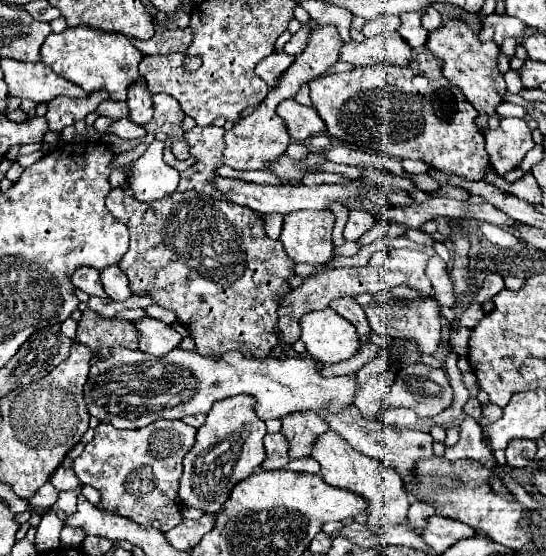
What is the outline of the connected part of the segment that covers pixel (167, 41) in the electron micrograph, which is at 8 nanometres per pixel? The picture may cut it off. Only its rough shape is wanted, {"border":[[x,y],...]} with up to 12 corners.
{"border":[[155,20],[155,36],[131,37],[143,54],[185,52],[191,30],[169,30]]}

